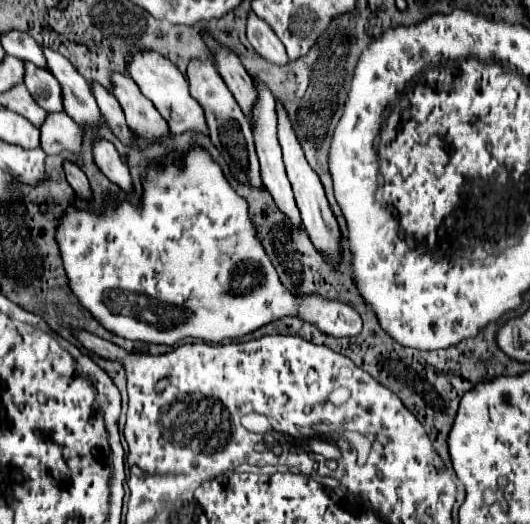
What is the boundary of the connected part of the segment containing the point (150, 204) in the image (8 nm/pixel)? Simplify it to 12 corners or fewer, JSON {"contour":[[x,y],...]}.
{"contour":[[200,144],[138,204],[70,204],[80,306],[126,340],[224,342],[352,306],[284,288]]}

